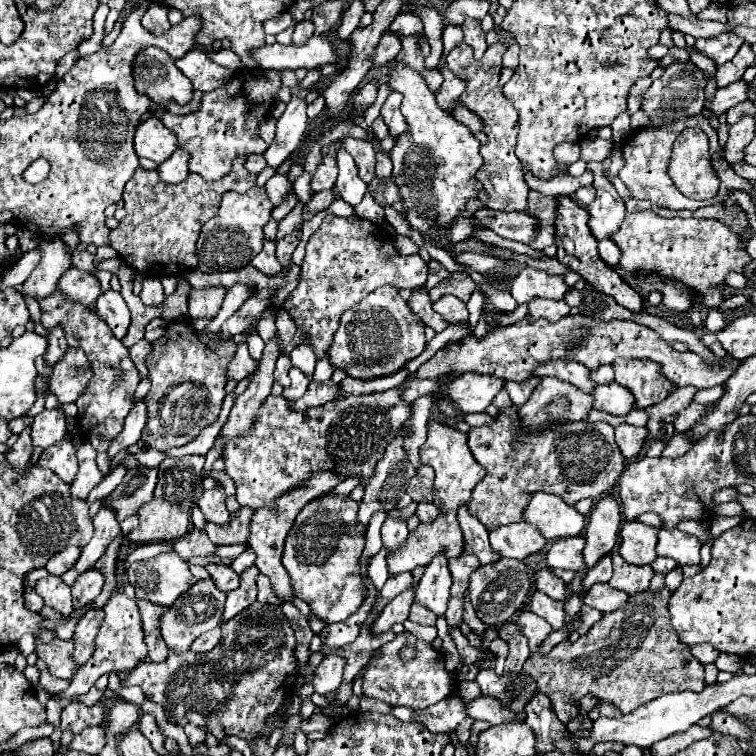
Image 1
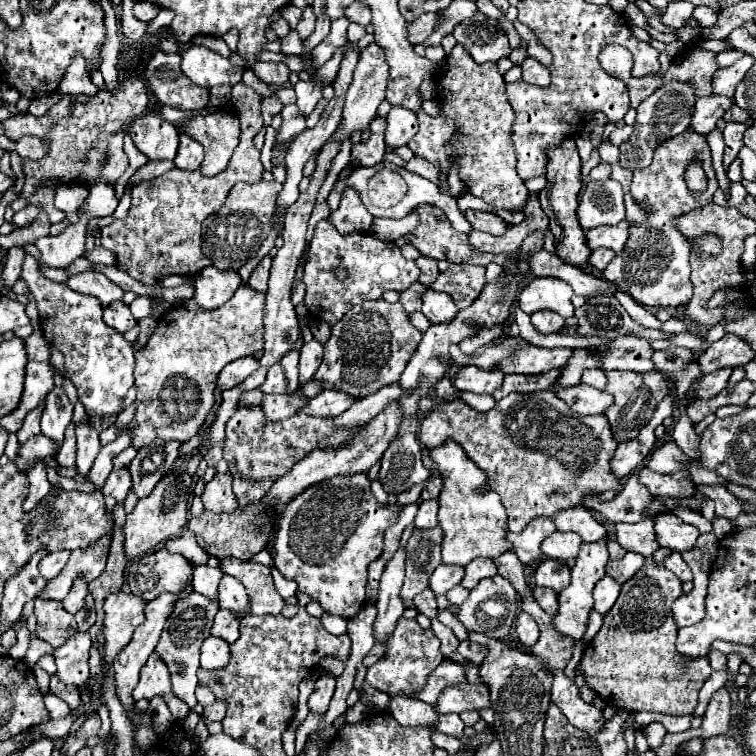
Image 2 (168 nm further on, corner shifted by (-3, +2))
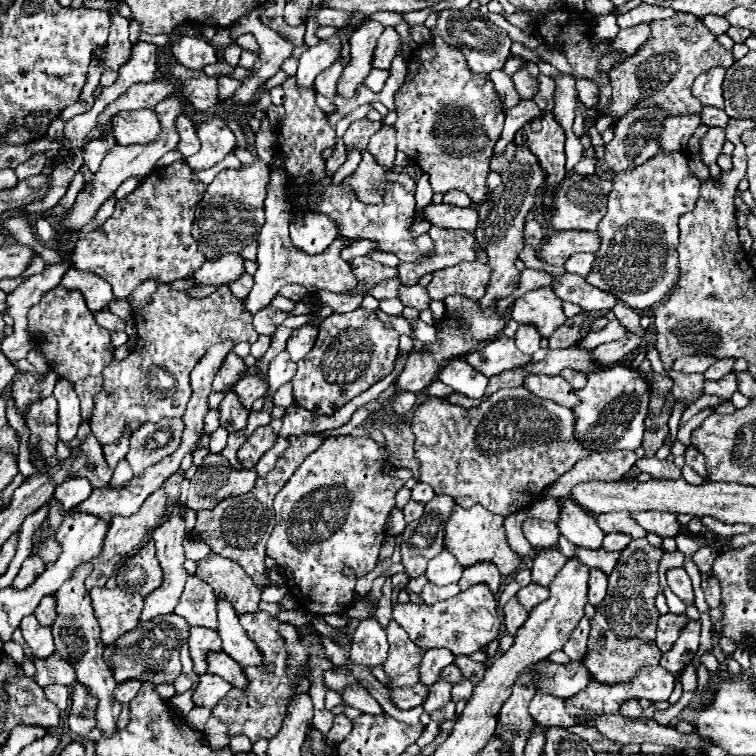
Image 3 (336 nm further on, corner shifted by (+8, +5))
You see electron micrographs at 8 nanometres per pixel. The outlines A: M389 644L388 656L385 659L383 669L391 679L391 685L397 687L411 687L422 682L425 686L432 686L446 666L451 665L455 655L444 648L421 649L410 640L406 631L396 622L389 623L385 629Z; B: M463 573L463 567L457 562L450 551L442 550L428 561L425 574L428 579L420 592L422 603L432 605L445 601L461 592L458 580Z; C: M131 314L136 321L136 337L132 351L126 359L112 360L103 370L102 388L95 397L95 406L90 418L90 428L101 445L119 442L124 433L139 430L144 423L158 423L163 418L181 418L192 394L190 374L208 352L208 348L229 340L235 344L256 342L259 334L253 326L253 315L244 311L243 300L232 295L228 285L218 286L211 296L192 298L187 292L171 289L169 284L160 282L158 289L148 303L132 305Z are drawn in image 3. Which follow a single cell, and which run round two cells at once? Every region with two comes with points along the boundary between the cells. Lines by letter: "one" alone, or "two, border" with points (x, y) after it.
A: two, border (425, 650), (419, 662), (419, 681)
B: two, border (428, 582), (433, 582), (437, 585), (457, 584)
C: one

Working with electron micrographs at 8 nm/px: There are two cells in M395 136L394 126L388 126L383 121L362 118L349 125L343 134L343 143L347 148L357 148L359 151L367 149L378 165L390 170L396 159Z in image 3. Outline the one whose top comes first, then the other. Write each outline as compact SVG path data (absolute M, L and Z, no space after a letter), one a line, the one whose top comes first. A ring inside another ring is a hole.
M366 118L354 121L343 134L343 143L347 148L366 150L372 135L380 131L382 124L384 124L383 121L370 121Z
M382 124L380 131L372 135L370 142L368 142L367 150L376 163L390 170L394 167L396 159L397 142L395 139L396 131L394 126Z

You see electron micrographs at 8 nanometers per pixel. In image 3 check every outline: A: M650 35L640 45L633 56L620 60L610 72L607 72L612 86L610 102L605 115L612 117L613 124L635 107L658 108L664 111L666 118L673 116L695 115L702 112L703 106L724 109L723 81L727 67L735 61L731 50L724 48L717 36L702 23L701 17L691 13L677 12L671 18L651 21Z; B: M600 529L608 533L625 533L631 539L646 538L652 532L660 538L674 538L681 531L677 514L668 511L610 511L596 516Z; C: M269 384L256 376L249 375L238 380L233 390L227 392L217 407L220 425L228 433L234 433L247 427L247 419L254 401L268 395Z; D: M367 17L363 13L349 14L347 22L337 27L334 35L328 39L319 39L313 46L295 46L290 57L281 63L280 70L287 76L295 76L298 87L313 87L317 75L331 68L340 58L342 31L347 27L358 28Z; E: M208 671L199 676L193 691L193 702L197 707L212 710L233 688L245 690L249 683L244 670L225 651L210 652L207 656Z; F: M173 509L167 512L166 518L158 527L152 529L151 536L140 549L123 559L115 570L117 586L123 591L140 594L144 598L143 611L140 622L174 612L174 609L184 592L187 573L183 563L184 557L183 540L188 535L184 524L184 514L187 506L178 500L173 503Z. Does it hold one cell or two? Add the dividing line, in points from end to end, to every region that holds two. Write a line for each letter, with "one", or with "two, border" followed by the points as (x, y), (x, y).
A: two, border (726, 68), (724, 66), (712, 67), (705, 70), (692, 82), (690, 92), (702, 106)
B: two, border (629, 512), (637, 522), (646, 532)
C: two, border (233, 390), (239, 402), (250, 411)
D: two, border (307, 46), (299, 56), (295, 75)
E: two, border (207, 673), (212, 672), (220, 676), (232, 688)
F: two, border (150, 536), (154, 543), (156, 558), (162, 571), (162, 581), (144, 598)

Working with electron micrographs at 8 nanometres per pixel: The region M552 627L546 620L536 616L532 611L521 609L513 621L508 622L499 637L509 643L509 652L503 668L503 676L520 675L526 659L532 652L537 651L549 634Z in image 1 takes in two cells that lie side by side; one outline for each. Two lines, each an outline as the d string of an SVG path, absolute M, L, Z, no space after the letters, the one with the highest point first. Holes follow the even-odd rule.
M521 609L513 618L517 631L528 640L530 651L537 651L540 644L543 644L549 634L553 632L552 627L546 620L536 616L532 611Z
M513 621L508 622L505 627L499 631L499 637L509 643L509 652L505 660L503 676L520 675L523 671L526 659L528 659L532 653L528 645L528 640L517 631L516 624L513 623Z

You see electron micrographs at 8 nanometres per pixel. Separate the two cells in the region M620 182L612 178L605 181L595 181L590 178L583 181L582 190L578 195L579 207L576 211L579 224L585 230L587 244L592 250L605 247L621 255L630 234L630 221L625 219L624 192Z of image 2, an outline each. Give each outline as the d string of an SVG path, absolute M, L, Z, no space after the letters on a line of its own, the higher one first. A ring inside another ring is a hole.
M612 178L583 181L576 211L579 224L587 231L599 226L613 226L625 219L624 192L620 182Z
M624 219L620 224L613 226L599 226L585 232L587 244L592 250L605 247L621 255L630 234L630 221Z

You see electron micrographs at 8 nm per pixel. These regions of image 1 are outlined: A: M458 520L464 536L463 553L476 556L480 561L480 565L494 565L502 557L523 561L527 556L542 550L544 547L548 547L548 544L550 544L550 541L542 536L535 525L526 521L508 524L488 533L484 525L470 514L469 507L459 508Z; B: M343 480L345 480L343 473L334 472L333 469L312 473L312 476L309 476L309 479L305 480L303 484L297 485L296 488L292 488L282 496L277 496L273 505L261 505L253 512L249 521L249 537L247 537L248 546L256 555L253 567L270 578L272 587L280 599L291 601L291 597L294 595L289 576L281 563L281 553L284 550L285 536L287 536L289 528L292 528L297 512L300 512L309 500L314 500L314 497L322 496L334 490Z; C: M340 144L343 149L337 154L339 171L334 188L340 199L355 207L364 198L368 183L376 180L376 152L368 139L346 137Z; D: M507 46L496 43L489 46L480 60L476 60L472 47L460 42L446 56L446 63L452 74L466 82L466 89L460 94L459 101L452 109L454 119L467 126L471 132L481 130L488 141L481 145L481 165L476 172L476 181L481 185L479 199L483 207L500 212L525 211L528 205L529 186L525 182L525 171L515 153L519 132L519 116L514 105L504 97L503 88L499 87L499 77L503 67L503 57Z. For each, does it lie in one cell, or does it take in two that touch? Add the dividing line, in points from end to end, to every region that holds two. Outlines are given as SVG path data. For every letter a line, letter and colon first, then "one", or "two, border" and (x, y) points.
A: two, border (489, 533), (489, 543), (503, 556)
B: one
C: two, border (343, 149), (351, 155), (358, 175), (367, 184)
D: two, border (459, 101), (463, 107), (478, 117), (483, 129)

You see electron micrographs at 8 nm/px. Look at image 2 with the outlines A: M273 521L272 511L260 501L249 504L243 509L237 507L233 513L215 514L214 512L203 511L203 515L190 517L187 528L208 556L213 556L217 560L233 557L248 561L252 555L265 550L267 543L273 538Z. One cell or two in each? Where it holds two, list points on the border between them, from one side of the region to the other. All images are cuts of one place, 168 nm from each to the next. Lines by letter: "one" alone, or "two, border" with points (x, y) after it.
A: one

